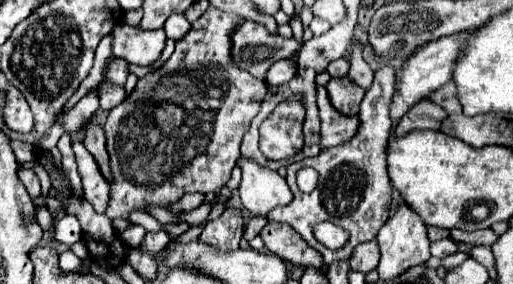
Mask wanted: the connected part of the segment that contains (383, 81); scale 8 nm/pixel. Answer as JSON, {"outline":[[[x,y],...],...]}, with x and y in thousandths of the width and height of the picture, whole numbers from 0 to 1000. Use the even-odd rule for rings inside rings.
{"outline":[[[743,239],[731,254],[731,282],[727,282],[723,310],[712,324],[712,345],[704,359],[700,458],[680,500],[653,514],[653,521],[641,521],[641,528],[626,528],[622,549],[595,556],[595,563],[575,570],[559,592],[559,648],[571,676],[571,704],[559,725],[532,732],[520,754],[524,782],[563,789],[606,873],[626,887],[634,937],[641,937],[649,915],[680,915],[688,873],[696,859],[723,852],[735,831],[739,803],[758,768],[766,662],[762,662],[758,620],[754,620],[754,585],[750,585],[754,535],[750,528],[754,528],[762,458],[766,458],[766,430],[758,415],[758,366],[766,345],[766,324],[770,324],[766,317],[766,303],[770,303],[766,268],[770,268],[766,239]],[[595,585],[614,592],[622,613],[618,662],[606,683],[591,683],[575,641],[579,599],[595,592]],[[634,775],[673,803],[684,824],[673,873],[637,880],[630,859],[622,859],[610,838],[610,817],[606,817],[610,796],[622,782],[634,782]]]}

